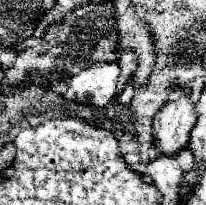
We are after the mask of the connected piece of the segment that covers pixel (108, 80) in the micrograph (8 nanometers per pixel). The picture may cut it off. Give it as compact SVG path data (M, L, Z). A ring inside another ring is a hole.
M98 62L96 66L88 66L88 70L72 76L64 98L86 106L106 106L116 96L118 74L120 68L116 62Z

